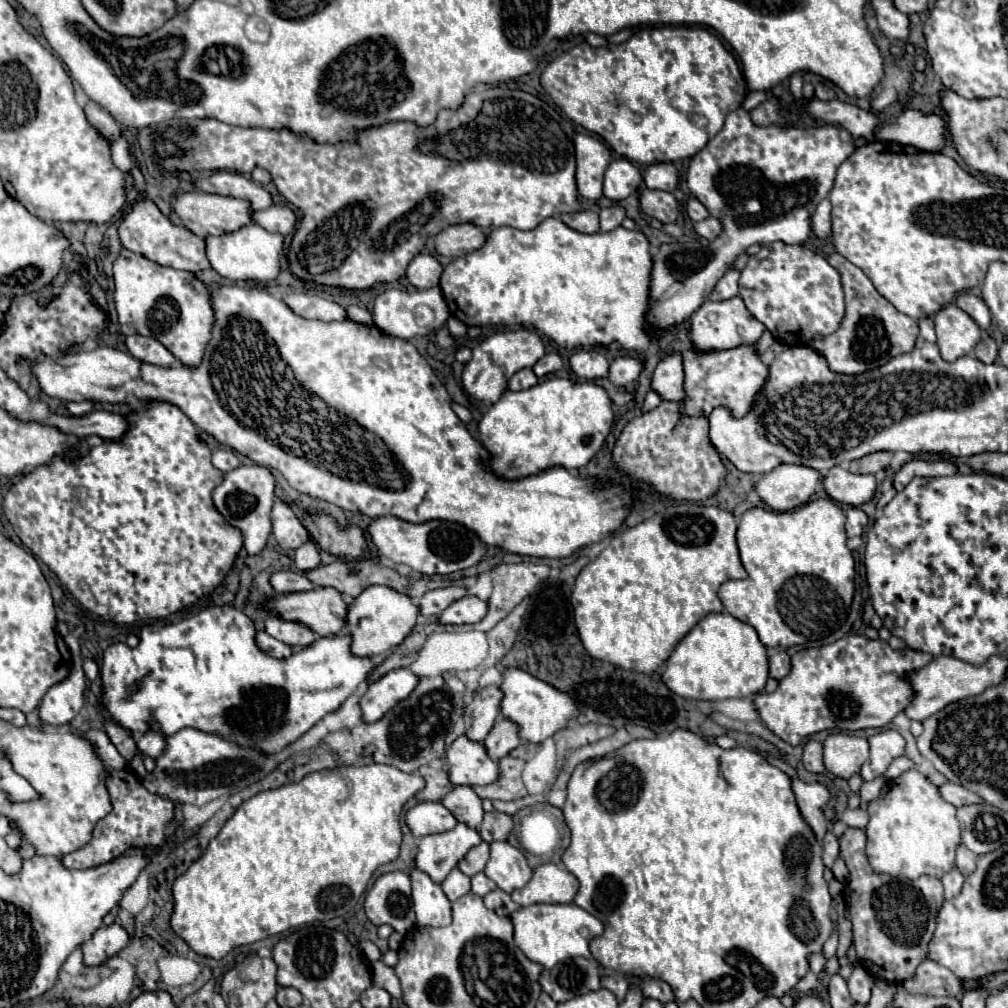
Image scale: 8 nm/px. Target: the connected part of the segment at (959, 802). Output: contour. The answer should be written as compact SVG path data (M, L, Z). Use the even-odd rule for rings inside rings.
M946 783L946 785L940 785L940 793L942 797L956 805L956 807L962 807L962 805L972 805L972 803L984 803L982 797L978 797L976 793L970 793L966 787L962 785L954 785L954 783Z

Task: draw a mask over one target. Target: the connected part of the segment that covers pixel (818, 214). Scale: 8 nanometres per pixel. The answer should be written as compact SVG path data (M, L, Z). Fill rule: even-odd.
M824 199L818 203L814 215L812 215L812 231L820 239L828 239L832 233L832 221L830 221L830 201Z

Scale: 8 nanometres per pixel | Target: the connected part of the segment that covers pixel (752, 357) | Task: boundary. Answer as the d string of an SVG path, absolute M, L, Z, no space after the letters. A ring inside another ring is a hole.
M678 329L674 341L668 345L666 353L680 351L684 355L684 373L686 373L686 399L684 399L684 411L688 415L698 415L704 411L710 415L710 411L718 405L724 405L732 411L734 417L742 417L750 411L756 393L762 389L766 377L768 377L768 367L760 361L760 355L756 353L754 345L742 345L736 349L728 351L696 351L690 345L688 331Z

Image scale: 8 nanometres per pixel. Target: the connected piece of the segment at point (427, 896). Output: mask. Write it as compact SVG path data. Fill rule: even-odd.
M412 869L412 899L418 925L444 927L452 921L452 903L444 895L442 887L434 883L426 873Z

